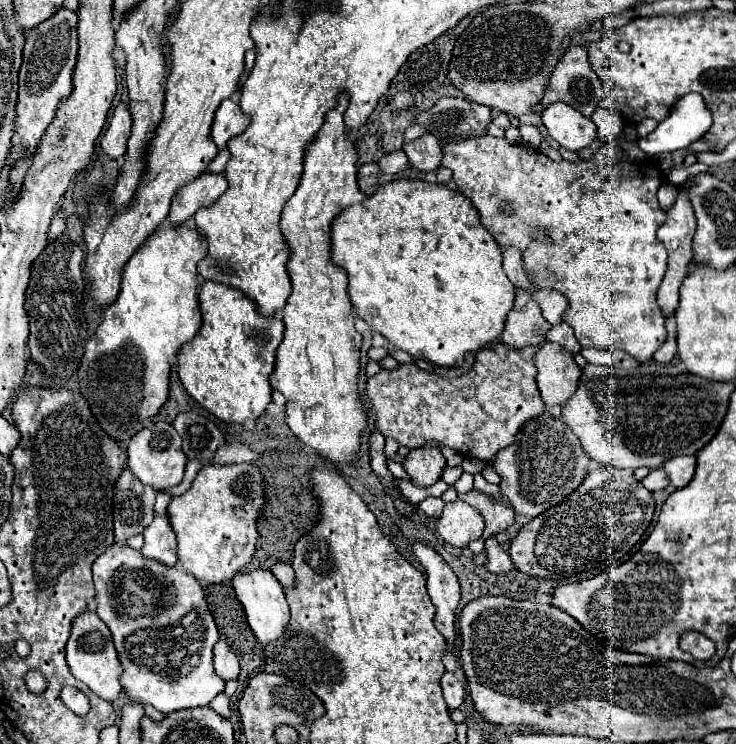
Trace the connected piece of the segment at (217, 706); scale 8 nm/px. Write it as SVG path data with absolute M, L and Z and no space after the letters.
M218 694L212 702L210 702L210 708L216 710L218 714L222 714L224 718L230 718L230 698L226 694Z

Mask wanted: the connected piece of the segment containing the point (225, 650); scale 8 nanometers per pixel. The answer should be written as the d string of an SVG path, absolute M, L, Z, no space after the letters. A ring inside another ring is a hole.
M224 640L214 644L214 670L224 680L234 680L240 674L238 658Z

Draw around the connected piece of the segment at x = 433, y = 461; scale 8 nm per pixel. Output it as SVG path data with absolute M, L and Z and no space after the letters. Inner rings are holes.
M440 448L410 450L408 458L404 460L404 470L410 474L416 486L430 486L436 480L440 480L444 466L446 458L442 456Z

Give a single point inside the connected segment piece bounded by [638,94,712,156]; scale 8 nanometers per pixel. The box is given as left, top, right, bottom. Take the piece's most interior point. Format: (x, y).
(689, 121)

